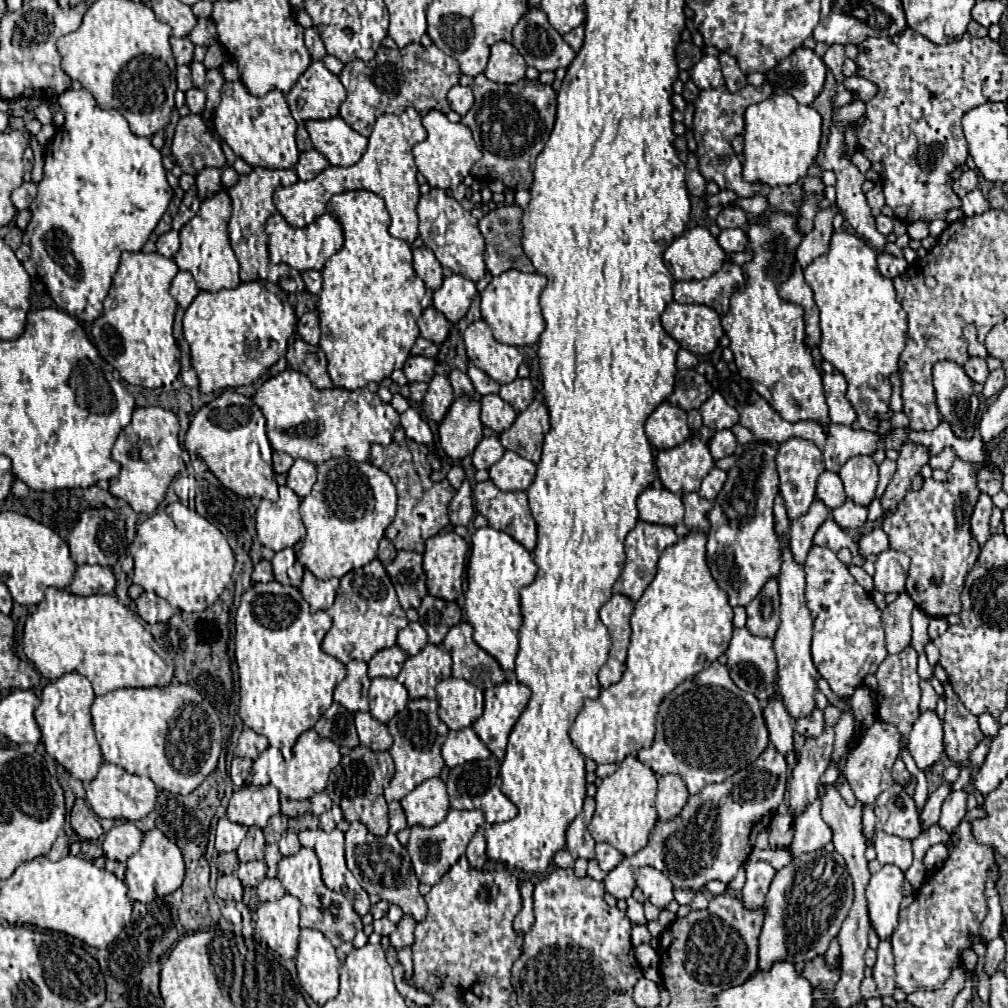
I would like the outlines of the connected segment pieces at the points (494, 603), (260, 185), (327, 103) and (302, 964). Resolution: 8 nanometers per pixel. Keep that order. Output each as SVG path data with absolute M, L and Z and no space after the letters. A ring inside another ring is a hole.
M484 526L472 534L472 554L466 576L466 618L474 628L474 642L494 656L506 674L512 674L518 654L518 632L522 626L520 590L534 580L536 564L530 552L514 538Z
M254 168L250 174L242 174L240 180L232 188L226 188L226 194L232 200L232 216L234 216L234 218L230 218L230 224L228 224L230 244L240 262L242 282L261 280L278 284L284 292L302 292L304 282L302 282L300 272L290 268L288 264L273 265L269 259L268 234L266 234L264 226L266 226L266 220L272 214L276 214L272 194L278 186L280 186L278 170Z
M312 62L298 78L294 88L286 94L292 118L296 118L298 124L306 120L328 120L338 116L344 98L346 90L342 82L322 62Z
M304 928L300 936L296 969L301 989L324 1006L338 994L340 960L328 938L314 928Z

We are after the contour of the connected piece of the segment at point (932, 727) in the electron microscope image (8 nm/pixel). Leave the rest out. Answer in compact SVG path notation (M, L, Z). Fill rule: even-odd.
M926 710L914 722L910 736L908 736L908 750L922 772L932 770L944 750L942 750L942 724L934 710Z

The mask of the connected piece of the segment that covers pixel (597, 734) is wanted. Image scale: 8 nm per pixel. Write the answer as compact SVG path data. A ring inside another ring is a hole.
M694 532L678 540L674 546L668 546L660 560L656 578L650 582L642 598L636 602L632 618L632 636L628 646L626 670L620 682L602 689L596 700L586 700L582 712L578 714L574 726L570 728L570 738L584 758L594 760L596 764L614 764L622 762L628 754L634 754L640 748L648 748L656 732L656 714L664 698L684 680L700 674L712 662L716 662L728 648L732 638L732 608L728 596L718 588L710 570L706 566L706 534Z

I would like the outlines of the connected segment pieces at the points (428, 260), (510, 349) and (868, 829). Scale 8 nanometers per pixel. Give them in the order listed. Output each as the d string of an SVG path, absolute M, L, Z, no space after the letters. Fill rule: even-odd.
M420 246L420 248L414 248L412 254L414 254L414 270L424 280L426 288L430 288L430 290L440 288L442 278L444 278L442 266L436 260L436 256L432 254L432 250L428 250L426 246Z
M476 320L466 328L464 344L470 362L498 384L508 384L518 376L518 366L524 360L522 354L516 346L496 342L484 320Z
M864 806L862 808L862 826L864 826L864 832L866 832L866 836L874 836L874 822L876 822L876 818L874 818L874 810L870 808L870 806Z

